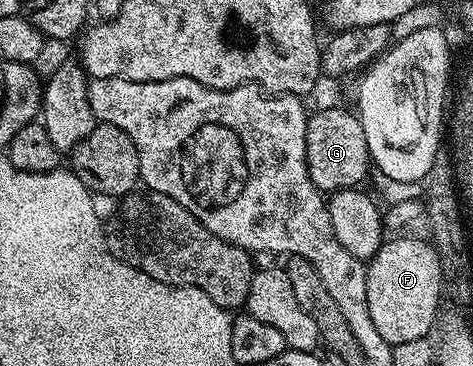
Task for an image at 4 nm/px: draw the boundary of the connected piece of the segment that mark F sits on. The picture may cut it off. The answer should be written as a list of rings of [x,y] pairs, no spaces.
[[[415,237],[384,240],[367,265],[369,319],[373,319],[377,335],[392,346],[428,336],[439,313],[435,300],[439,297],[441,266],[434,248],[426,240],[423,241]]]

